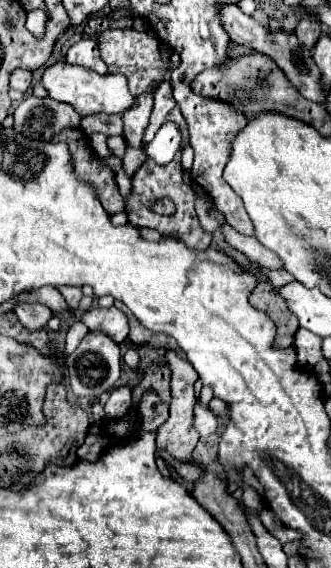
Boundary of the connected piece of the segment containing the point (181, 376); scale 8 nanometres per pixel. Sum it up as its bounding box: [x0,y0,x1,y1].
[157,350,199,460]

